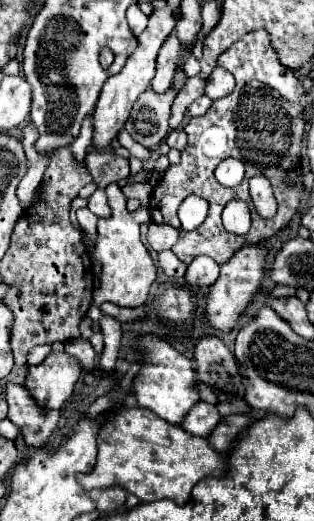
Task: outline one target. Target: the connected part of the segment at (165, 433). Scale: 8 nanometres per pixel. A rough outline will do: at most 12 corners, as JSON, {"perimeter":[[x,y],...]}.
{"perimeter":[[125,407],[97,435],[85,489],[185,505],[227,461],[203,437]]}

